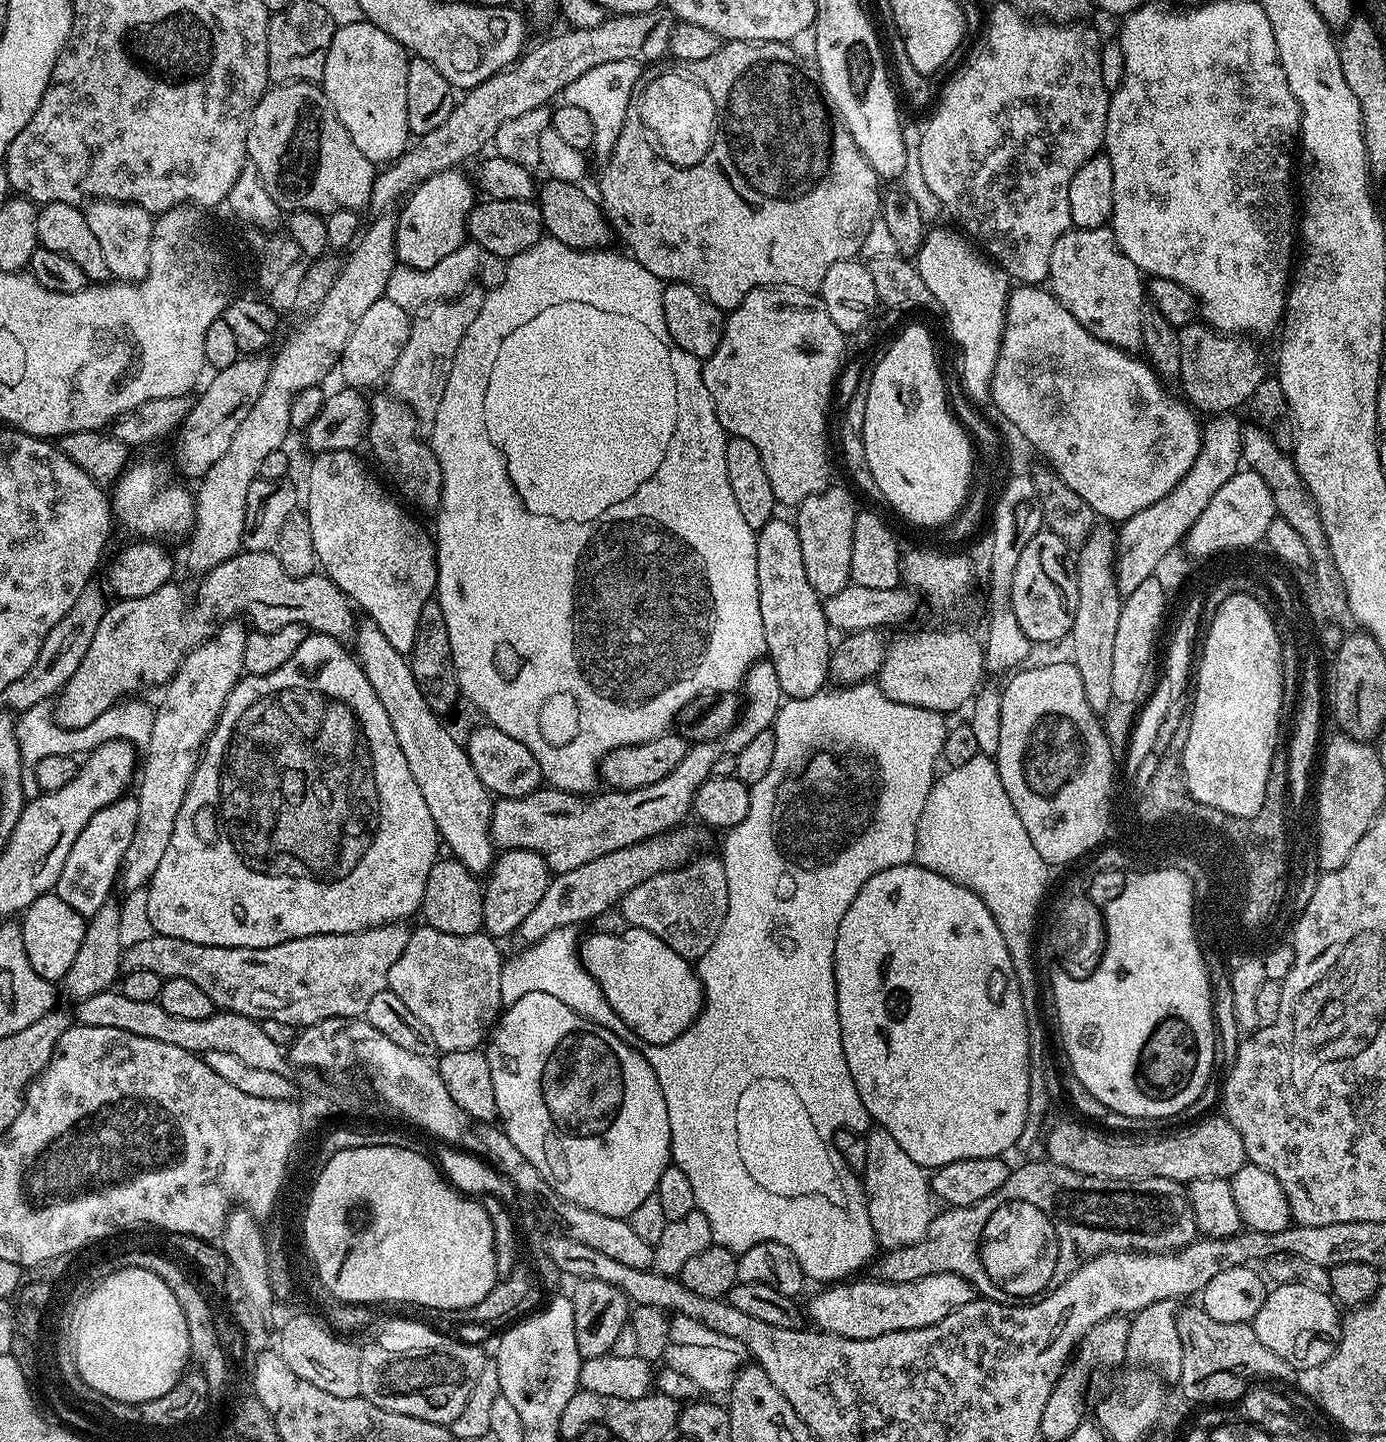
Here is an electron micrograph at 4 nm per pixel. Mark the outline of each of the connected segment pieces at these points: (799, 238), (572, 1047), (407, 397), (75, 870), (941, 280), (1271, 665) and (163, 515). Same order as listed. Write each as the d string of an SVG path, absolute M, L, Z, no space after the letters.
M729 40L721 43L720 49L710 58L702 58L694 66L694 76L708 88L718 109L718 131L715 133L712 145L704 160L692 168L679 168L672 165L666 157L661 155L658 147L654 146L653 137L645 128L640 117L630 114L618 134L618 142L614 150L606 157L608 164L600 176L600 196L598 203L608 217L608 223L617 237L624 239L623 247L627 249L633 260L637 260L650 274L654 274L665 282L689 284L697 288L704 299L722 310L737 308L756 288L801 288L807 292L816 292L822 278L826 278L826 270L834 266L834 262L851 260L860 256L862 242L866 242L866 234L870 234L870 226L881 215L882 195L880 196L881 177L876 175L874 166L870 166L868 159L858 150L854 138L846 130L839 130L832 125L829 105L817 87L808 77L809 70L801 63L788 42L758 42L757 40Z
M535 992L534 994L526 994L526 998L518 998L518 1002L507 1005L507 1007L501 1011L490 1033L490 1042L492 1040L492 1045L486 1048L486 1055L490 1062L490 1078L494 1078L494 1102L498 1102L496 1114L505 1134L510 1138L510 1142L514 1142L514 1146L518 1146L518 1150L522 1150L522 1155L538 1169L538 1174L543 1180L545 1180L559 1196L566 1198L566 1202L574 1202L574 1206L582 1206L586 1210L594 1210L597 1214L610 1214L610 1218L622 1220L631 1218L634 1214L634 1210L638 1210L638 1206L642 1206L642 1202L646 1202L646 1198L650 1198L654 1195L658 1182L662 1178L662 1174L670 1166L672 1158L672 1139L670 1138L670 1114L666 1110L666 1098L662 1098L662 1086L658 1086L658 1078L654 1074L650 1062L644 1057L643 1051L641 1051L639 1047L637 1049L631 1048L618 1033L619 1031L602 1026L598 1022L590 1022L582 1014L570 1010L570 1006L566 1006L566 1002L558 1002L558 998L554 998L554 994L538 994Z
M471 286L460 296L428 304L411 317L412 325L406 346L402 346L402 354L398 354L394 366L388 372L386 384L392 387L389 388L391 395L412 409L412 415L421 425L431 426L438 414L440 399L446 390L458 346L462 346L466 330L470 330L474 318L478 318L478 310L482 310L485 295L485 289Z
M125 794L119 800L110 802L110 806L102 806L86 826L82 826L82 834L74 838L74 846L70 846L70 854L66 854L66 862L62 866L62 874L58 878L54 889L54 895L62 898L66 906L74 906L78 914L85 918L93 916L98 910L102 910L104 904L109 903L112 887L115 889L120 874L120 863L130 846L134 842L134 826L138 826L138 802L135 795Z
M932 226L925 231L924 242L914 256L914 263L918 274L922 274L922 282L930 286L930 294L938 298L938 309L948 319L948 332L960 351L963 395L973 405L987 405L992 395L994 366L1000 357L1004 337L1010 277L955 227L936 227L940 226Z
M1236 596L1236 600L1222 602L1220 616L1214 618L1212 636L1208 636L1206 642L1206 655L1204 656L1204 672L1198 673L1198 682L1194 685L1196 697L1192 700L1192 721L1187 721L1188 737L1184 740L1184 767L1182 773L1188 781L1189 795L1200 804L1213 807L1214 810L1224 811L1228 814L1238 814L1245 816L1256 808L1260 808L1262 798L1262 777L1267 775L1269 766L1272 765L1274 754L1278 750L1276 739L1280 736L1282 725L1280 723L1280 709L1276 704L1280 704L1280 676L1276 676L1276 635L1272 632L1272 624L1268 624L1268 616L1252 604L1252 600L1244 600L1244 596Z
M140 460L129 463L123 474L118 477L115 484L110 488L110 503L112 515L115 523L120 524L128 532L133 532L133 537L145 540L163 541L163 536L187 537L192 531L192 525L196 522L196 498L193 489L183 488L180 484L175 484L168 477L168 468L164 464L159 464L156 460Z

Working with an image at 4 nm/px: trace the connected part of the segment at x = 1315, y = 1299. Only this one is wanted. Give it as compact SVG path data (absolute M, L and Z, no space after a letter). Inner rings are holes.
M1278 1284L1269 1291L1262 1302L1262 1310L1250 1321L1259 1340L1278 1358L1286 1358L1293 1370L1311 1370L1322 1366L1330 1354L1334 1354L1340 1340L1341 1313L1336 1313L1338 1304L1328 1292L1314 1290L1301 1284Z

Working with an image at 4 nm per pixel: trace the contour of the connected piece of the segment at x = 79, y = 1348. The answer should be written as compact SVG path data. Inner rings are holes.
M131 1267L110 1273L92 1289L75 1319L74 1347L77 1368L80 1371L80 1375L89 1386L93 1387L96 1391L100 1391L106 1398L120 1400L126 1404L145 1403L148 1400L161 1398L167 1391L170 1391L180 1380L180 1375L183 1374L182 1366L185 1365L186 1360L190 1357L190 1346L186 1318L183 1316L182 1306L178 1304L178 1299L175 1298L174 1294L171 1293L170 1287L166 1286L158 1274L151 1273L150 1270L146 1269Z

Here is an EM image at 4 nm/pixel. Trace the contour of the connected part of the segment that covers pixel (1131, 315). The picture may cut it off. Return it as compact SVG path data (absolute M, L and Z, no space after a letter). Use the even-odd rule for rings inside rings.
M1111 227L1102 228L1072 228L1064 232L1058 242L1054 242L1054 254L1050 254L1050 270L1047 283L1050 291L1074 318L1094 338L1112 344L1116 348L1123 348L1125 352L1135 353L1135 348L1142 345L1142 322L1146 311L1146 280L1140 268L1122 254L1118 242L1114 238Z

